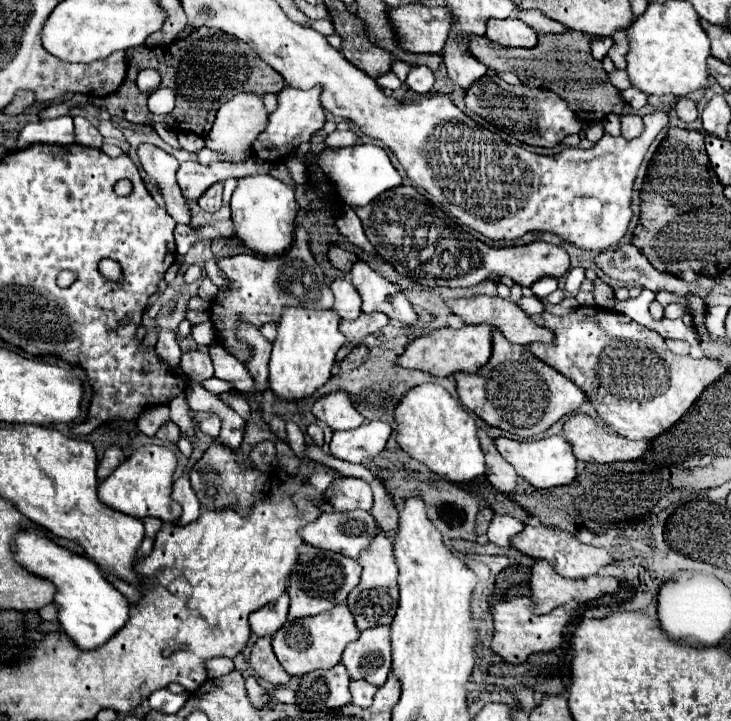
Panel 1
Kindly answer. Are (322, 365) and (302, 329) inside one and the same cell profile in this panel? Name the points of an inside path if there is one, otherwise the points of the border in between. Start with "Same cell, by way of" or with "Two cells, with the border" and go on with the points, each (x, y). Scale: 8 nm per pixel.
Same cell, by way of (313, 347)

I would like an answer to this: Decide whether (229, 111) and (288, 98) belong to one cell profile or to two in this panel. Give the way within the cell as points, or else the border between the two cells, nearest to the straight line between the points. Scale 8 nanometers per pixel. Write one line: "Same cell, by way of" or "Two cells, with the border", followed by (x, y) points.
Two cells, with the border (250, 152), (252, 142), (268, 126), (269, 113)

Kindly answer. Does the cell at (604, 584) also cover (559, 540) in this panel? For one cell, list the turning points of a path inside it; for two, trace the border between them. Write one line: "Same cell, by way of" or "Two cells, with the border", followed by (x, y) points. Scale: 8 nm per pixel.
Two cells, with the border (536, 559), (547, 560), (556, 569), (556, 572), (558, 572), (560, 576), (565, 576), (566, 578), (582, 579), (587, 577), (587, 575), (597, 574)

